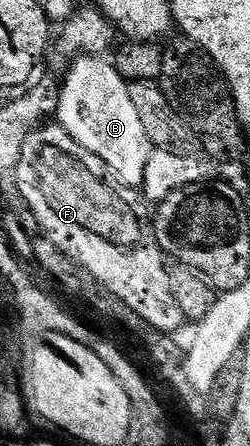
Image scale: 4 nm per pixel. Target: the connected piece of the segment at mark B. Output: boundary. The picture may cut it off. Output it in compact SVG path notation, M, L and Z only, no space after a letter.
M80 57L73 63L76 64L64 75L64 84L58 87L55 118L59 126L64 127L82 149L103 161L107 174L121 188L139 188L144 165L154 148L146 129L142 129L134 101L130 101L128 83L107 58Z

